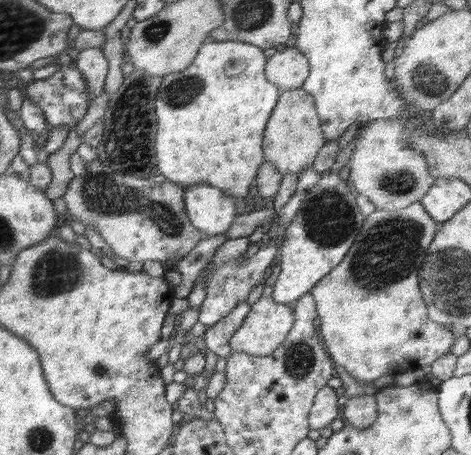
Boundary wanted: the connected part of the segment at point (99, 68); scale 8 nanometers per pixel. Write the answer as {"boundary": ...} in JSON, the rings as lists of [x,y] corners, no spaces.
{"boundary":[[[104,48],[86,49],[75,53],[76,64],[90,85],[90,101],[106,91],[106,83],[110,74],[110,61]]]}

